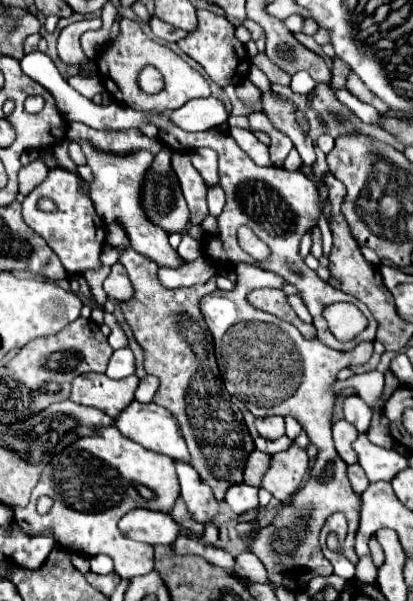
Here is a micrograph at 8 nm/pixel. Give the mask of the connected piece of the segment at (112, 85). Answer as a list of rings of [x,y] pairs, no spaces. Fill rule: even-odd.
[[[125,17],[119,19],[119,37],[115,37],[109,45],[103,47],[103,51],[97,59],[97,67],[99,67],[99,77],[103,81],[103,87],[107,89],[111,99],[121,101],[121,105],[129,105],[133,109],[147,109],[147,111],[179,109],[181,105],[185,105],[191,99],[206,98],[211,95],[209,83],[195,69],[191,69],[169,47],[149,39],[141,31],[141,25],[137,21],[131,21],[131,19],[125,19]],[[147,65],[153,65],[155,69],[159,69],[163,79],[165,79],[163,91],[159,91],[155,95],[145,93],[137,83],[141,69],[147,67]]]

